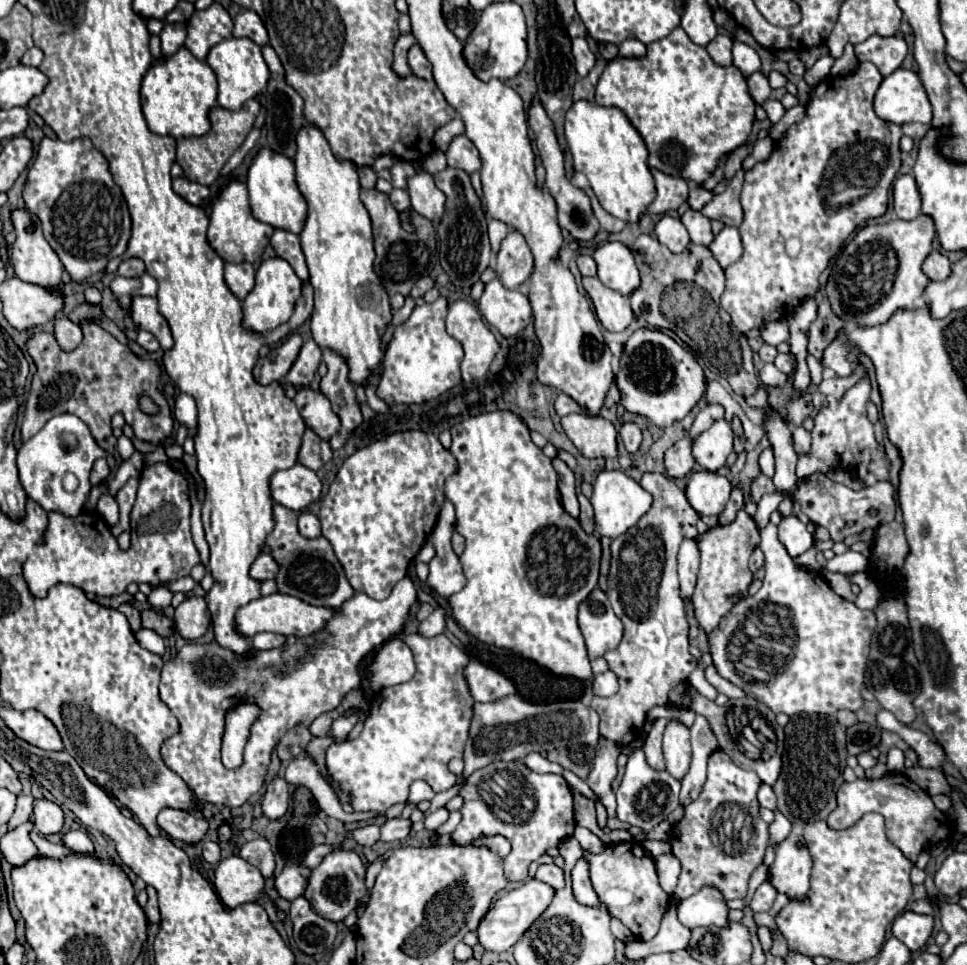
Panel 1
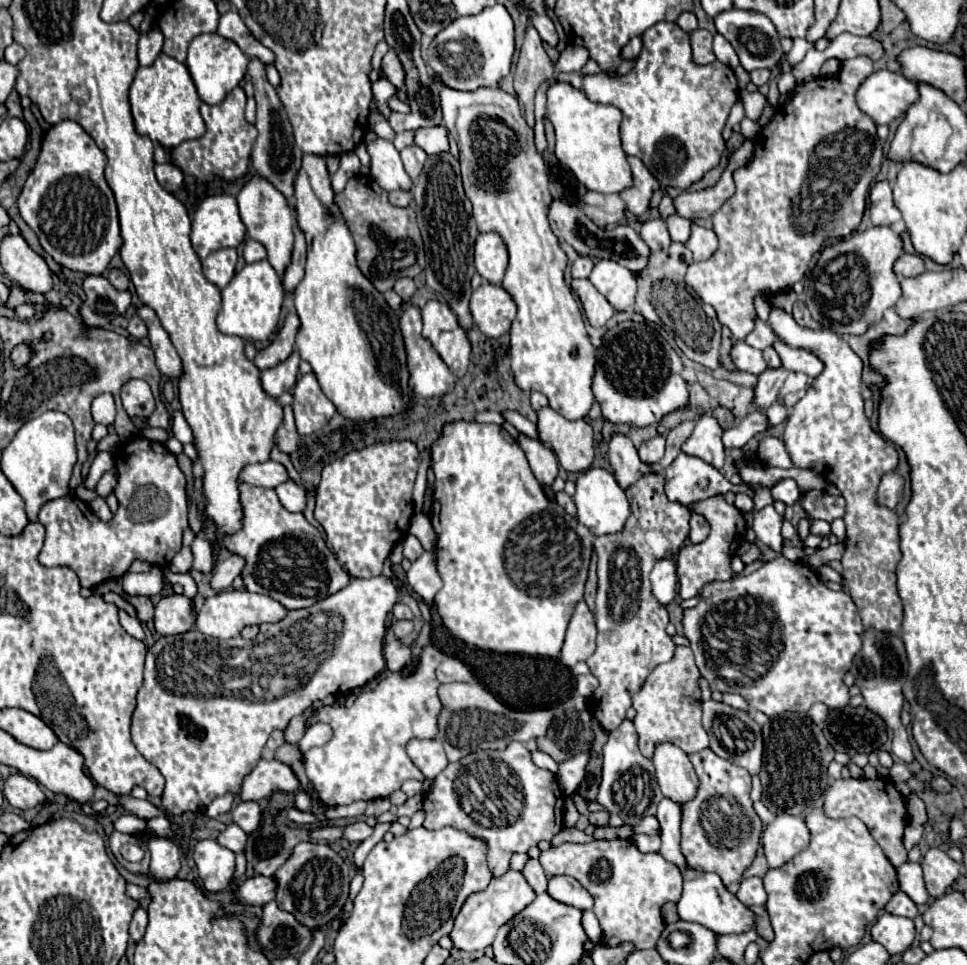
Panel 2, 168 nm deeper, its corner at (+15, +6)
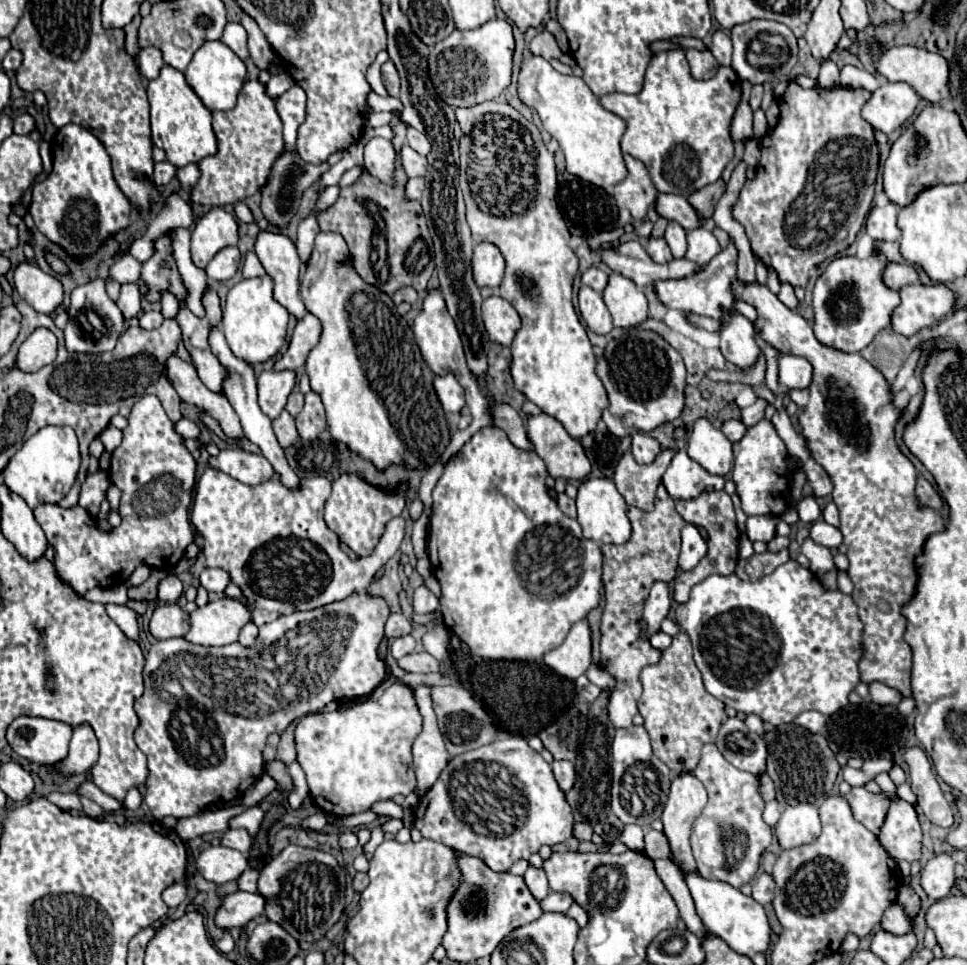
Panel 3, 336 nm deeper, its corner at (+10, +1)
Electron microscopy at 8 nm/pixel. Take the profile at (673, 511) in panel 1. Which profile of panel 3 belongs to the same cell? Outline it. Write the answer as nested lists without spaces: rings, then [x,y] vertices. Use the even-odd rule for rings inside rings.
[[[663,485],[657,489],[653,511],[629,507],[627,517],[633,527],[631,539],[623,545],[601,545],[605,583],[605,609],[601,617],[601,665],[615,677],[615,689],[609,695],[609,719],[615,729],[633,725],[631,719],[637,715],[637,699],[641,697],[641,669],[661,659],[661,651],[651,647],[651,643],[641,635],[641,627],[645,627],[641,615],[655,579],[667,583],[675,579],[677,559],[681,553],[681,529],[687,525],[677,513],[675,501],[669,497]]]

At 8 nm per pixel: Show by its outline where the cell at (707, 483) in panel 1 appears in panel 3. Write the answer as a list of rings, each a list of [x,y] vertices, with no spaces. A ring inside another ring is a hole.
[[[685,449],[677,451],[667,473],[663,475],[663,485],[669,495],[677,499],[695,499],[701,491],[721,491],[725,479],[721,475],[711,475],[697,461],[693,461]]]

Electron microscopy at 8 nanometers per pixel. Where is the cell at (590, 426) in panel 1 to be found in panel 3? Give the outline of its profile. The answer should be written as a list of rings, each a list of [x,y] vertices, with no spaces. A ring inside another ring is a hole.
[[[551,415],[529,417],[529,439],[535,445],[535,453],[545,461],[549,475],[569,481],[585,479],[591,473],[591,463],[579,439],[573,439],[557,419]]]

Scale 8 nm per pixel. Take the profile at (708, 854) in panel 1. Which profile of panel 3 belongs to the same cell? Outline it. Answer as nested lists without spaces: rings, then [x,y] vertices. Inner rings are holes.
[[[715,745],[703,747],[701,761],[693,769],[693,775],[701,779],[709,793],[709,805],[705,805],[705,813],[693,823],[691,833],[697,871],[705,879],[719,879],[739,889],[755,877],[759,857],[773,839],[771,827],[761,819],[765,803],[759,795],[759,779],[747,771],[735,769]]]

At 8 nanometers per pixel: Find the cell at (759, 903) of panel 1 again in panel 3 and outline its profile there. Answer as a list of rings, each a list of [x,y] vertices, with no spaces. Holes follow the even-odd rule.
[[[761,873],[755,881],[753,881],[753,899],[761,905],[767,905],[773,901],[773,889],[775,889],[775,883],[773,883],[773,877],[767,875],[767,873]]]

